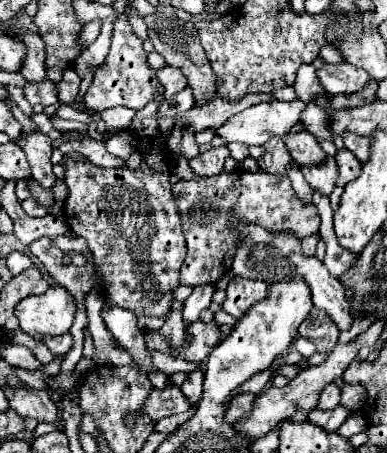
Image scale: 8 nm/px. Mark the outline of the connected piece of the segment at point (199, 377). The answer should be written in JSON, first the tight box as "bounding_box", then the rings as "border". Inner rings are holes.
{"bounding_box":[181,371,203,405],"border":[[[193,371],[189,373],[189,379],[181,385],[183,395],[187,395],[187,401],[191,401],[191,405],[195,405],[195,401],[199,401],[201,393],[203,393],[203,371]]]}

